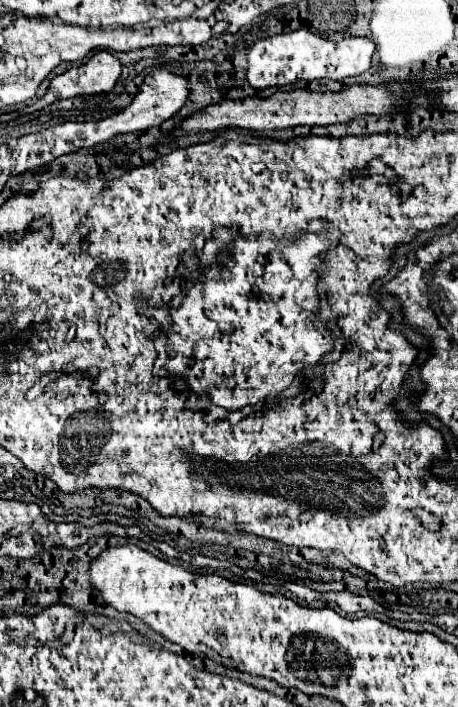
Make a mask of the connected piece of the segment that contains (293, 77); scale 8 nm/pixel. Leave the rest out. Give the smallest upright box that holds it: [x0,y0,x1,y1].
[247,28,375,90]

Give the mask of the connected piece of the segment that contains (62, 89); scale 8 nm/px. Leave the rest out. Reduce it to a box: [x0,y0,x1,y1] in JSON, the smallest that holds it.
[49,52,121,98]

